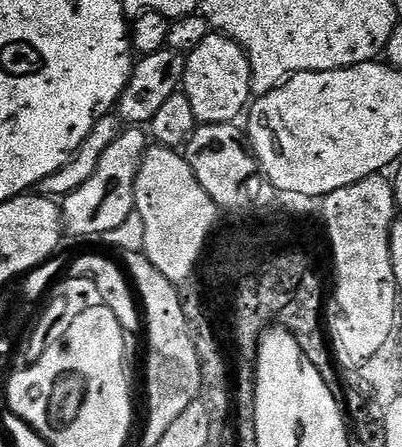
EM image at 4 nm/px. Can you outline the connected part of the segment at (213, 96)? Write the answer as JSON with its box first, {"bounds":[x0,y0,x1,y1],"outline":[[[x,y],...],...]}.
{"bounds":[181,34,253,124],"outline":[[[209,34],[201,46],[197,46],[192,52],[186,53],[187,65],[181,85],[182,91],[189,98],[189,106],[193,106],[193,114],[199,124],[229,124],[238,121],[242,112],[248,111],[253,100],[251,91],[251,62],[247,59],[247,53],[235,40],[230,40],[222,34]]]}

